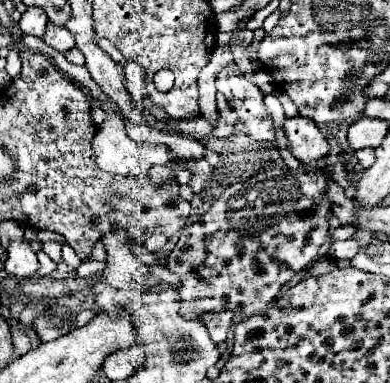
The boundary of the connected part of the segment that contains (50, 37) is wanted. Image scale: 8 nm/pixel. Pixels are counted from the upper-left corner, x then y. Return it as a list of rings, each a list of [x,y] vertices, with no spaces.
[[[55,24],[47,26],[43,42],[47,42],[51,48],[55,48],[61,54],[65,54],[75,46],[75,40],[71,40],[71,32],[67,32],[67,28],[55,28]]]

